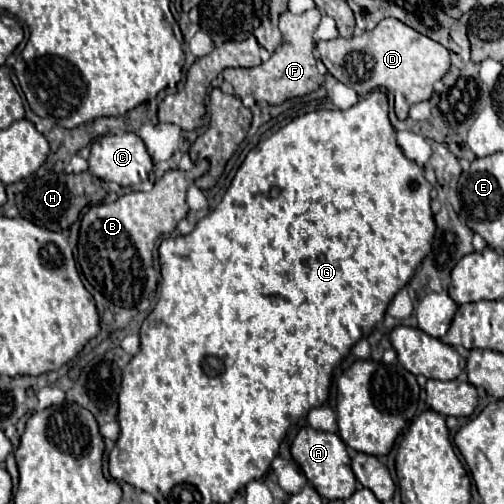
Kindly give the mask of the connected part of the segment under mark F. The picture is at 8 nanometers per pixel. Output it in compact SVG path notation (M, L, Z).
M313 8L313 10L307 10L307 12L303 12L303 14L291 14L291 12L285 12L283 16L281 16L281 20L279 20L279 28L281 28L281 34L283 34L283 44L271 54L271 58L267 60L267 62L263 62L263 64L259 64L259 66L255 66L255 68L227 68L227 70L223 70L223 76L225 76L225 80L233 86L233 90L235 90L235 96L247 96L247 94L251 94L257 102L267 102L267 104L283 104L285 100L289 100L289 98L297 98L297 96L305 96L305 94L309 94L309 92L313 92L313 90L317 90L321 84L324 82L324 76L317 72L317 60L315 60L315 56L313 56L313 32L315 32L315 28L319 26L319 20L321 20L321 14L319 14L319 10L317 8Z

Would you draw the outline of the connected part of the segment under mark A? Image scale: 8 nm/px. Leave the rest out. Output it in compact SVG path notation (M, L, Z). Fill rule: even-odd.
M305 426L295 436L291 454L293 454L293 460L299 464L299 468L303 470L303 474L307 476L307 480L313 484L313 488L317 488L317 492L323 498L327 498L327 500L349 498L357 490L357 478L351 470L351 458L347 454L347 446L339 434L313 430L311 426Z

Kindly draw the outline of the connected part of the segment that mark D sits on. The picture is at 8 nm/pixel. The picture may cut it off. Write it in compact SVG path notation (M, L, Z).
M383 18L373 30L361 36L335 38L329 42L317 42L317 52L327 70L343 84L353 88L359 96L375 88L385 88L395 96L395 114L405 120L411 104L429 100L433 84L441 80L449 70L449 50L439 42L415 32L397 18Z

